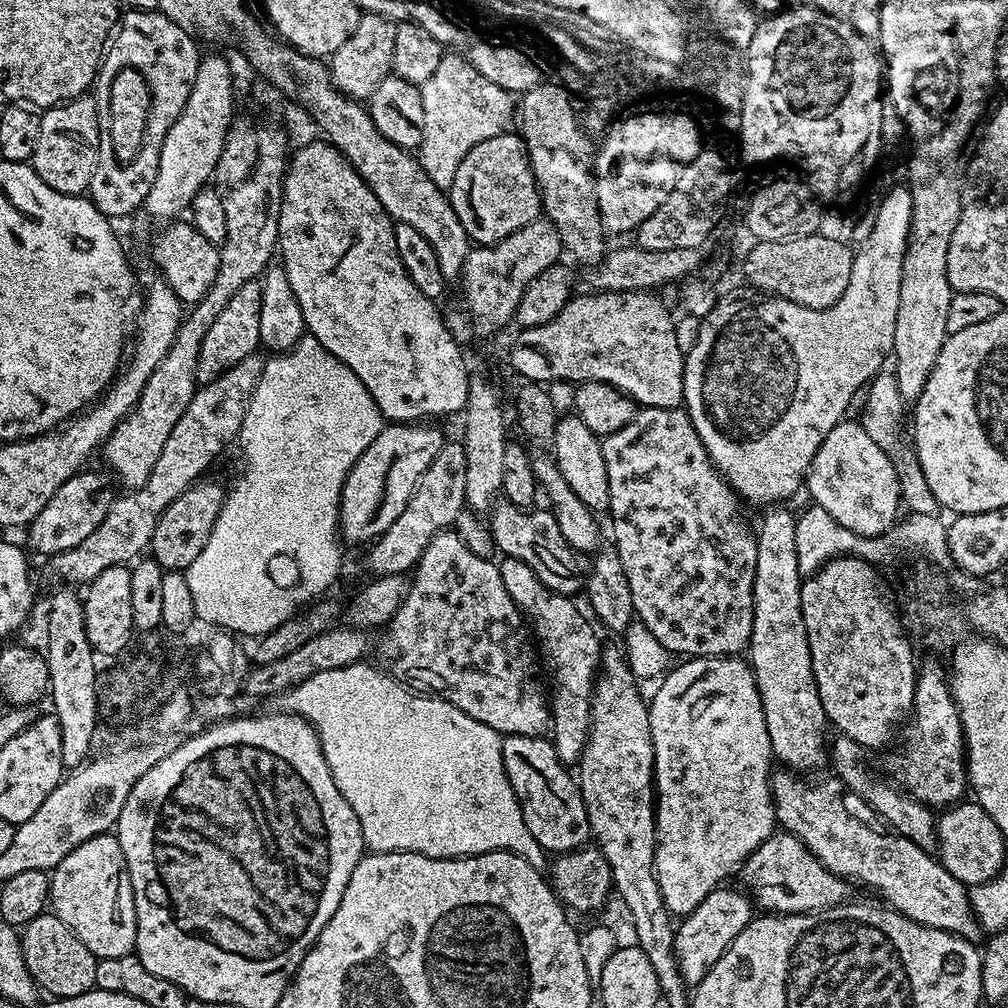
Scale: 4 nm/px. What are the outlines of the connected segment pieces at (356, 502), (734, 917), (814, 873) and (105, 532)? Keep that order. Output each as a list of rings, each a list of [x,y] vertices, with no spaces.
[[[394,422],[366,446],[342,486],[338,528],[343,539],[345,536],[352,544],[367,545],[398,522],[398,514],[406,510],[406,502],[410,502],[418,478],[426,474],[426,466],[434,462],[446,443],[446,437],[438,429],[428,427],[432,426],[401,426]]]
[[[729,886],[714,889],[688,916],[679,921],[675,929],[673,950],[680,972],[684,976],[684,983],[695,986],[706,978],[706,974],[722,958],[724,951],[729,948],[734,938],[742,934],[742,930],[754,918],[754,904],[743,891],[735,892]]]
[[[783,830],[762,842],[762,846],[748,856],[738,876],[744,879],[743,887],[750,893],[755,907],[768,914],[793,916],[799,912],[819,912],[822,908],[832,908],[849,899],[849,881],[826,870],[826,866],[814,858],[811,850],[797,836]]]
[[[263,355],[247,356],[242,358],[242,362],[238,362],[238,366],[226,370],[216,379],[197,387],[194,398],[190,398],[190,406],[186,406],[186,414],[182,414],[182,418],[178,418],[177,424],[174,425],[174,430],[170,430],[170,438],[166,438],[166,446],[162,446],[162,455],[158,458],[158,462],[154,462],[154,470],[150,470],[150,478],[146,478],[146,483],[142,486],[120,494],[124,496],[117,495],[113,499],[106,518],[102,518],[98,530],[92,531],[83,542],[78,542],[78,546],[60,552],[47,561],[48,572],[54,579],[61,580],[59,583],[64,586],[77,586],[76,584],[87,586],[94,578],[98,578],[98,574],[102,574],[102,570],[110,570],[110,566],[127,565],[135,561],[143,553],[140,551],[143,548],[145,551],[151,545],[154,526],[158,526],[158,518],[162,518],[166,506],[170,506],[174,498],[181,496],[191,484],[201,479],[207,473],[204,471],[215,462],[216,455],[231,440],[233,443],[239,437],[242,418],[246,418],[246,410],[258,386],[258,378],[264,369],[264,362]]]

